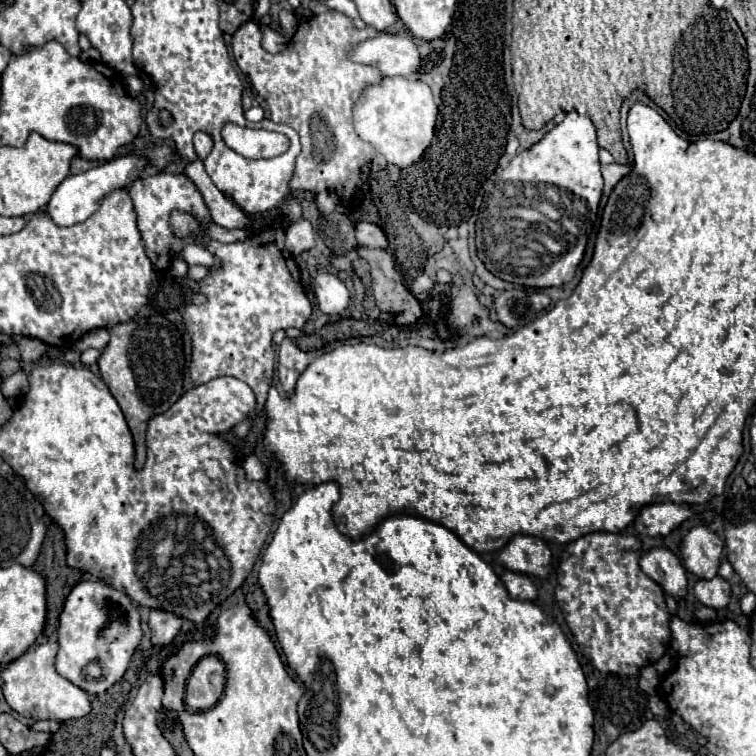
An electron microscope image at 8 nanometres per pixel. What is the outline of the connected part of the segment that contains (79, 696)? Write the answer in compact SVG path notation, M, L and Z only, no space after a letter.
M41 642L27 650L23 656L13 660L3 672L1 672L1 688L5 694L7 704L19 712L25 718L33 720L55 720L65 722L71 718L83 718L91 710L89 694L85 690L79 690L73 682L59 676L55 670L55 654L59 650L57 642Z

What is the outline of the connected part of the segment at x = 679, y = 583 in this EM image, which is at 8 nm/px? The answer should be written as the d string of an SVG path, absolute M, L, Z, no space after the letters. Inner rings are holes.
M659 546L659 548L645 550L639 558L639 566L651 580L663 586L663 590L669 592L675 600L685 596L687 590L685 568L669 548Z

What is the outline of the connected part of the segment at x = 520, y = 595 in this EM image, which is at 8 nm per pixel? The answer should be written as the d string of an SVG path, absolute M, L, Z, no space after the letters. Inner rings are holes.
M505 570L501 574L501 580L507 588L509 598L515 598L515 600L535 600L537 598L537 588L525 574Z

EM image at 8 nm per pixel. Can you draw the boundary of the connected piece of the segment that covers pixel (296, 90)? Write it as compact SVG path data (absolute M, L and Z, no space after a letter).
M341 12L315 14L311 20L299 24L289 46L279 54L269 54L261 46L263 32L257 24L247 22L233 34L233 56L241 72L251 78L253 88L271 110L271 120L291 126L301 138L301 154L291 176L291 190L335 190L349 200L357 194L365 172L363 168L373 160L375 148L359 138L353 128L353 104L367 84L377 84L383 74L375 66L365 66L349 60L351 46L381 34L365 26L355 28L353 20Z

